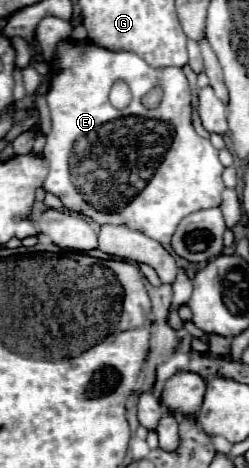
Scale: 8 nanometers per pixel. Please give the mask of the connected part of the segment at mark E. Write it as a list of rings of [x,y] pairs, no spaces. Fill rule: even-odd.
[[[62,40],[56,46],[56,56],[52,60],[52,78],[50,78],[50,88],[48,88],[46,100],[48,100],[48,108],[50,108],[52,130],[46,136],[46,148],[44,148],[44,156],[48,160],[48,168],[50,168],[48,176],[44,180],[44,190],[56,194],[64,202],[64,206],[68,210],[84,212],[84,214],[92,216],[98,224],[124,224],[124,226],[130,226],[134,230],[142,230],[146,236],[150,236],[150,238],[162,242],[166,248],[170,248],[170,240],[172,240],[172,236],[174,236],[174,232],[176,232],[176,228],[178,228],[178,224],[180,224],[180,220],[184,216],[192,214],[194,210],[220,206],[220,202],[222,202],[222,190],[224,190],[224,182],[222,182],[224,166],[218,160],[218,150],[212,146],[212,142],[208,138],[198,136],[196,130],[194,130],[194,126],[192,126],[192,94],[190,94],[190,86],[188,86],[188,80],[186,80],[186,74],[182,72],[182,68],[176,68],[176,66],[170,66],[170,68],[152,68],[150,64],[146,64],[134,52],[126,52],[126,50],[114,52],[114,50],[102,48],[102,46],[96,46],[94,42]],[[116,80],[124,80],[130,86],[130,90],[132,90],[132,102],[124,110],[116,110],[110,104],[110,100],[108,100],[108,92],[110,92],[110,88],[112,88],[112,84]],[[156,86],[162,88],[164,96],[162,96],[162,102],[160,102],[158,108],[148,110],[148,108],[142,106],[142,96],[148,94]]]

